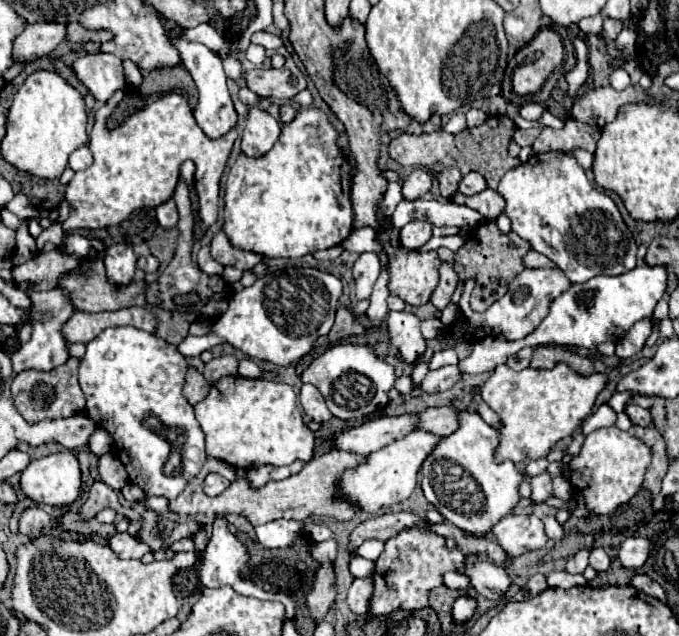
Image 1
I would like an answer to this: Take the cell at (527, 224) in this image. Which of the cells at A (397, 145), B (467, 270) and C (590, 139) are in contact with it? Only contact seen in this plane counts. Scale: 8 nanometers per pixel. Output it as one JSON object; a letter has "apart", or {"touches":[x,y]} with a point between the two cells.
{"A":{"touches":[509,170]},"B":{"touches":[522,238]},"C":{"touches":[553,150]}}

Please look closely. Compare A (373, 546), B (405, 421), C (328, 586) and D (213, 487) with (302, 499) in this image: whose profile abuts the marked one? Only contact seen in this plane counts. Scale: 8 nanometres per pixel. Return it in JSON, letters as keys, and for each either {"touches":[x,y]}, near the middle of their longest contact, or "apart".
{"A":"apart","B":{"touches":[350,451]},"C":"apart","D":{"touches":[218,494]}}

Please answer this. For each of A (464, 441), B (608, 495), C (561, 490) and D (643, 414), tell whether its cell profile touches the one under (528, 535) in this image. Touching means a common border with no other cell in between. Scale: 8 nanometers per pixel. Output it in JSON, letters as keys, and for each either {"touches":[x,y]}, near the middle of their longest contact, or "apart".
{"A":{"touches":[498,521]},"B":"apart","C":"apart","D":"apart"}

